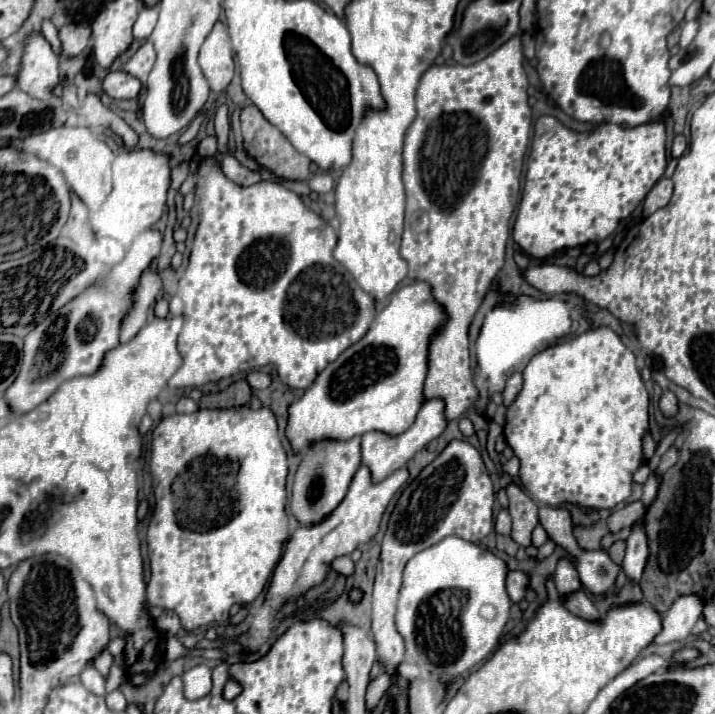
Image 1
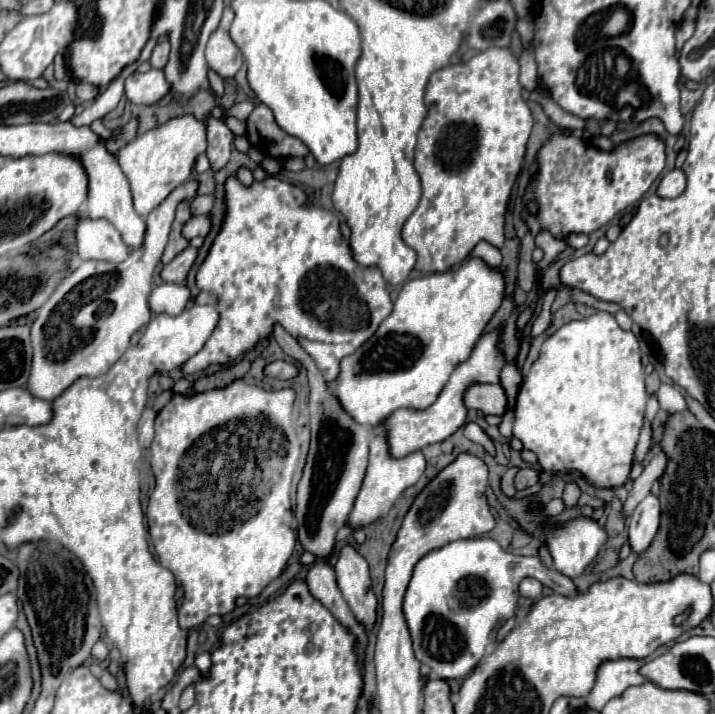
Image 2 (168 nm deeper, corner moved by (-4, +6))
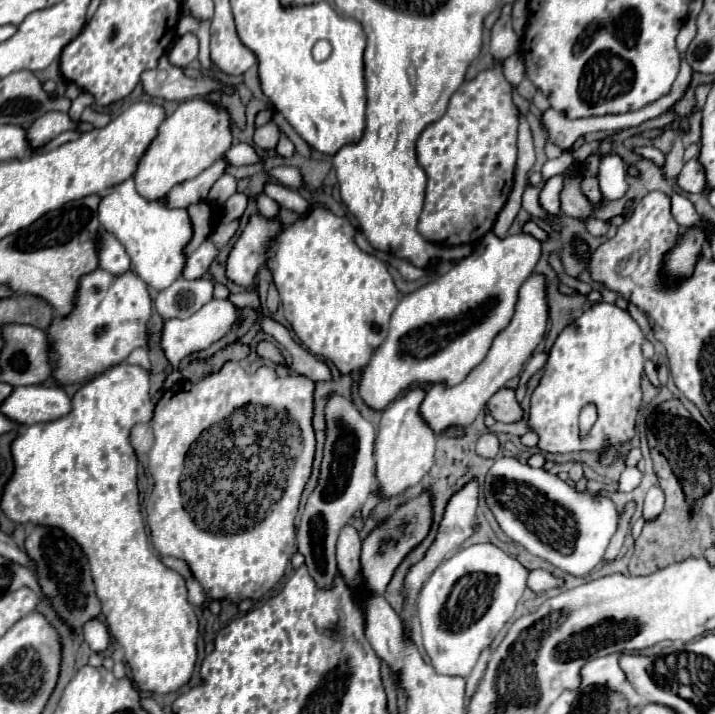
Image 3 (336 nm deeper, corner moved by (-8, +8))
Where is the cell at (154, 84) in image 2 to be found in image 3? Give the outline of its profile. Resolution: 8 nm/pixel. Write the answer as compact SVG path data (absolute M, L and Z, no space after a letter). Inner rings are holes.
M163 55L155 69L147 69L141 75L143 91L149 97L159 97L165 101L185 101L197 95L205 95L211 89L219 89L213 79L189 79L181 67L175 67Z

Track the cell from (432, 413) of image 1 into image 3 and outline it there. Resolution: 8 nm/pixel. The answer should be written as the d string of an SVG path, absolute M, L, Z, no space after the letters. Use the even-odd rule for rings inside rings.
M531 275L519 289L511 323L495 337L495 343L491 345L487 357L459 385L455 387L435 385L427 391L419 407L419 413L423 421L435 431L435 435L443 435L449 427L469 427L475 421L481 407L485 407L489 397L497 389L501 389L509 379L519 375L523 363L543 339L545 323L547 323L547 309L549 307L545 299L545 279L543 275Z

